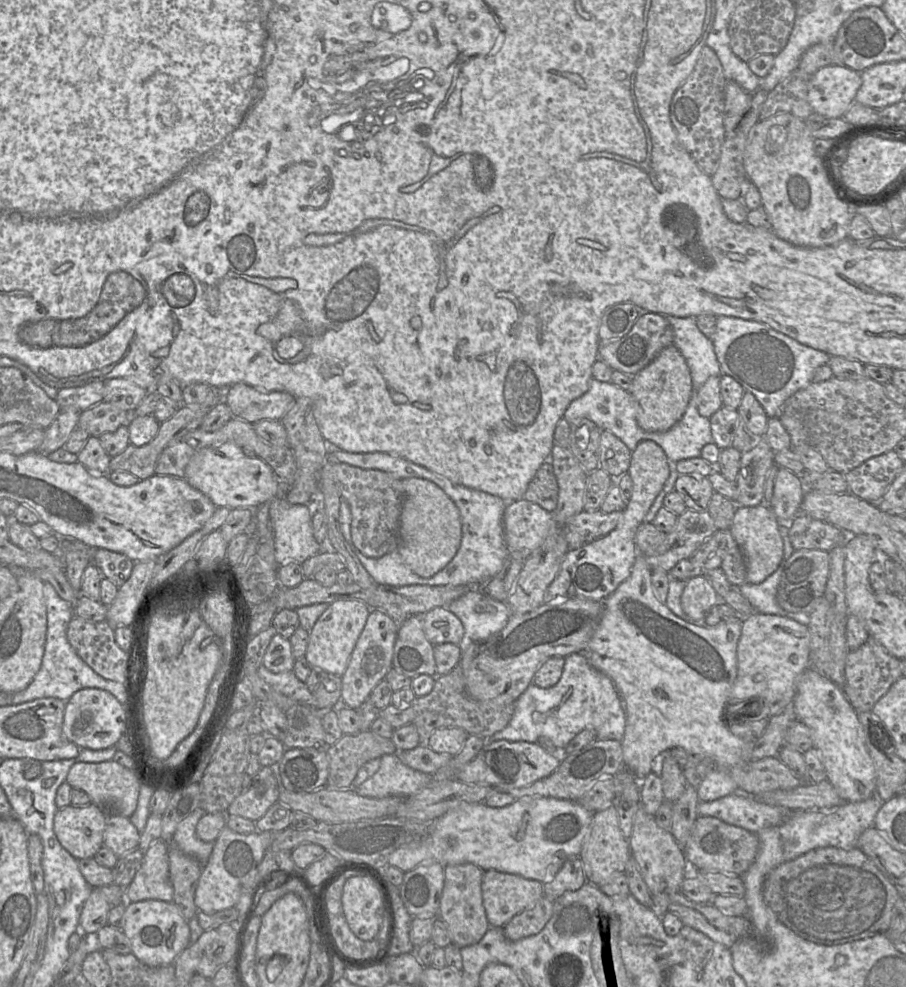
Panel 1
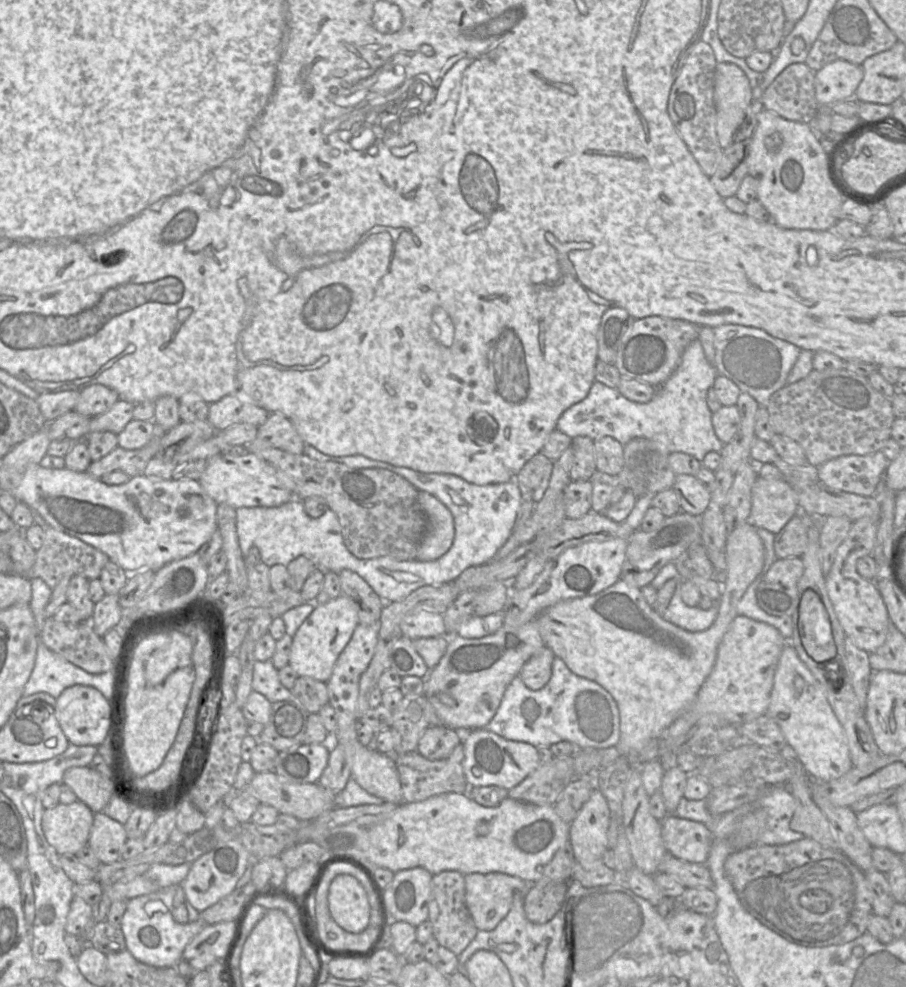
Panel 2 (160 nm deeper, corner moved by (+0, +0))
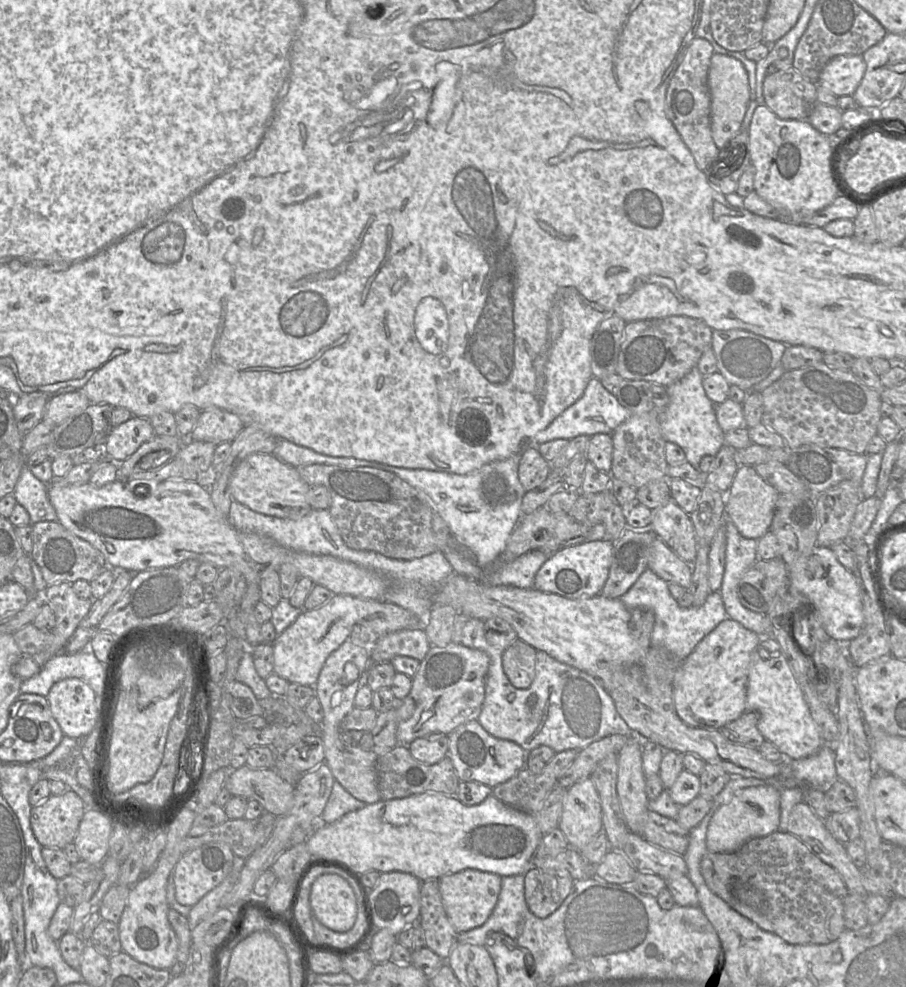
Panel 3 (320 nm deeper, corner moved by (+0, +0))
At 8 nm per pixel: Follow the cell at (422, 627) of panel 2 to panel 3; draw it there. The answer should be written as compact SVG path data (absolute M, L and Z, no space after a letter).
M334 595L318 608L303 610L288 628L277 635L272 643L273 673L289 683L314 687L326 659L349 637L356 624L373 630L379 637L407 628L421 628L414 613L389 601Z

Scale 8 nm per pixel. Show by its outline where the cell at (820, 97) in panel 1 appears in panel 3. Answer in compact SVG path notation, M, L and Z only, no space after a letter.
M838 55L822 69L818 84L837 97L852 96L865 71L866 63L862 55Z

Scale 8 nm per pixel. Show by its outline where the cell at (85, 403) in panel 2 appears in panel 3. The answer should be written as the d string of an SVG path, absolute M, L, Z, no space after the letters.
M80 391L56 395L48 400L42 420L50 420L58 425L74 413L80 413L90 404L87 396Z

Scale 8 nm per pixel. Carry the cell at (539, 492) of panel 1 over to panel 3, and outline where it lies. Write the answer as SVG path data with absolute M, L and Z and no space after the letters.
M528 446L518 464L518 478L525 492L540 486L550 472L550 463L543 458L537 446Z

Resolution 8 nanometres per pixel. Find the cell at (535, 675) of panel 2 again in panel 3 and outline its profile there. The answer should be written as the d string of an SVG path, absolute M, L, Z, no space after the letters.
M516 639L502 653L502 666L510 683L517 689L527 689L534 681L537 650Z

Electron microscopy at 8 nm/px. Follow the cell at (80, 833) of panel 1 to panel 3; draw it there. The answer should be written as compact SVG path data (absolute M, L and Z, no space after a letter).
M72 790L63 795L50 795L32 807L30 823L32 831L42 847L63 849L74 842L80 822L85 814L82 799Z

